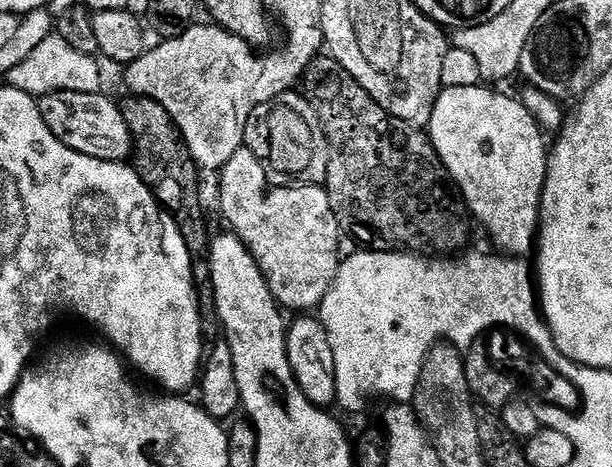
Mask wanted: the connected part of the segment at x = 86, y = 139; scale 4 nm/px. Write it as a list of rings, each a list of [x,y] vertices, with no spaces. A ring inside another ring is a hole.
[[[57,91],[45,93],[38,98],[37,104],[45,127],[53,131],[65,147],[93,159],[126,162],[132,156],[131,132],[125,123],[122,110],[118,104],[111,102],[110,96],[98,91],[82,93],[81,91]]]

